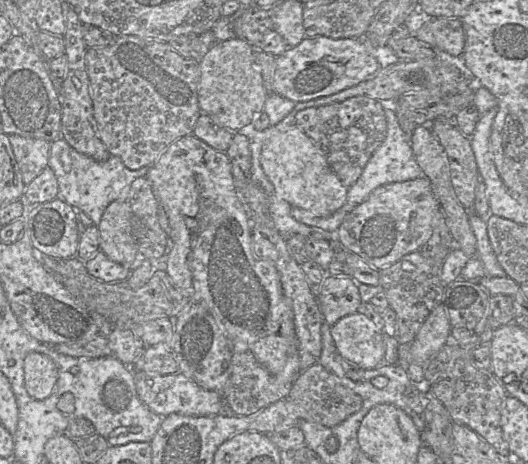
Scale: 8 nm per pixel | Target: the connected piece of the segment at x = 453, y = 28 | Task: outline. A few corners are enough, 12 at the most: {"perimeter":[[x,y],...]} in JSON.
{"perimeter":[[431,18],[414,37],[455,59],[464,52],[459,18]]}

